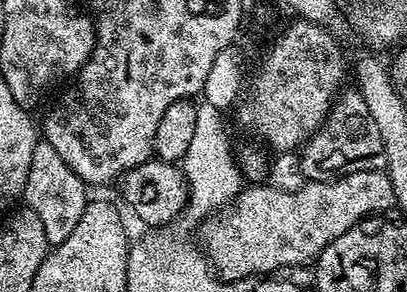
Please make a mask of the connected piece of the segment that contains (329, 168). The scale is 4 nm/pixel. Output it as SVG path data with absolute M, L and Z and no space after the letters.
M357 90L343 91L330 105L326 120L307 138L300 149L298 164L307 181L333 180L350 172L372 172L385 169L386 155L382 152L380 130L364 106L364 98Z

